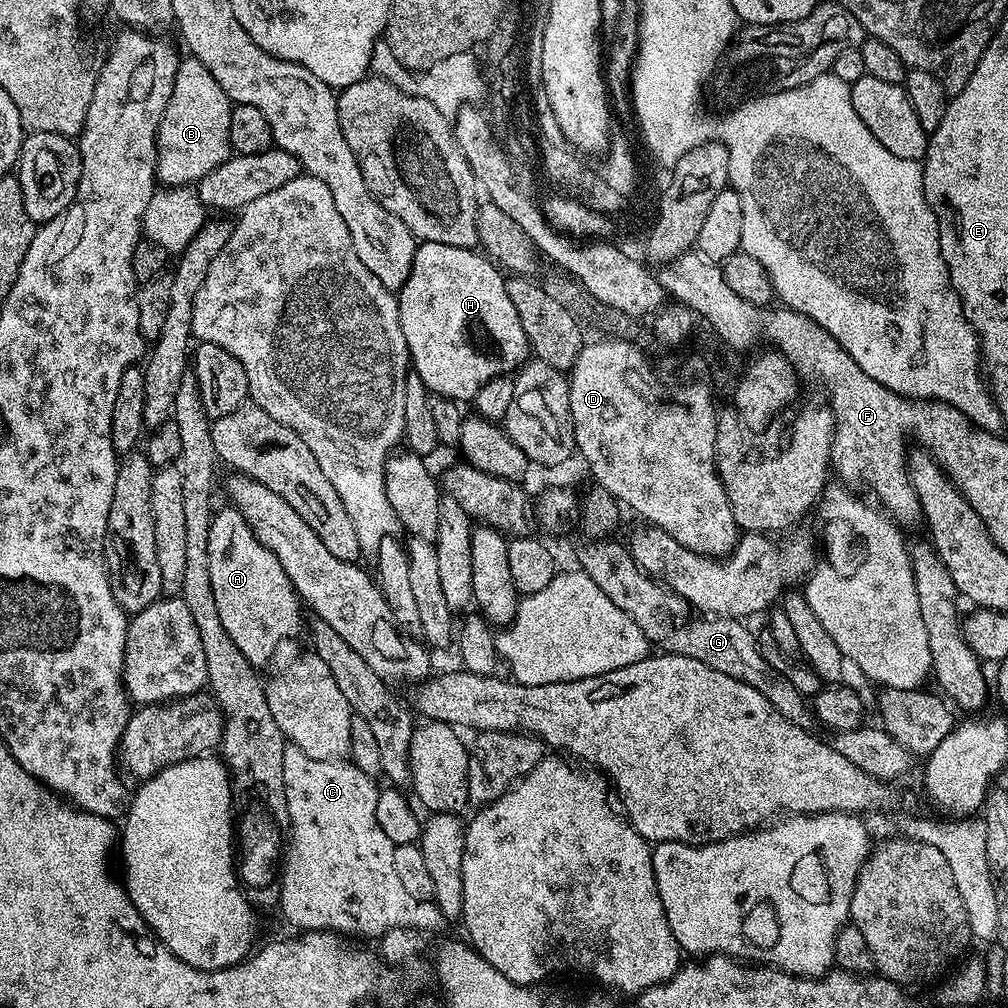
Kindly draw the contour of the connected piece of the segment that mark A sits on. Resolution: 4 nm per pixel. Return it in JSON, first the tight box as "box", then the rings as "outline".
{"box":[208,506,302,666],"outline":[[[227,506],[221,512],[215,513],[210,526],[210,542],[208,543],[208,561],[210,562],[210,586],[214,586],[214,602],[218,606],[218,618],[226,634],[230,634],[230,642],[238,646],[250,663],[261,666],[276,652],[276,647],[283,640],[296,636],[302,632],[302,601],[297,596],[290,578],[286,578],[286,570],[282,564],[258,538],[254,538],[254,530],[242,518],[242,514],[235,506]]]}

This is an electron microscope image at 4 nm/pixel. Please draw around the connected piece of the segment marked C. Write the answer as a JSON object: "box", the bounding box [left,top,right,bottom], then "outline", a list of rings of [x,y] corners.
{"box":[280,745,450,937],"outline":[[[285,745],[282,762],[282,780],[283,790],[286,793],[286,804],[288,814],[288,826],[292,832],[292,850],[284,858],[284,865],[280,874],[280,910],[283,918],[294,928],[295,931],[323,931],[333,930],[344,932],[354,932],[364,936],[379,937],[388,932],[391,928],[406,928],[422,932],[438,932],[445,927],[449,927],[450,921],[446,918],[441,908],[432,900],[422,900],[411,897],[403,888],[403,883],[399,881],[398,874],[395,873],[394,867],[394,850],[395,845],[390,842],[390,838],[383,833],[382,828],[377,822],[375,807],[377,806],[379,785],[377,781],[365,775],[357,769],[352,763],[344,760],[322,760],[310,758],[299,750],[295,745]]]}

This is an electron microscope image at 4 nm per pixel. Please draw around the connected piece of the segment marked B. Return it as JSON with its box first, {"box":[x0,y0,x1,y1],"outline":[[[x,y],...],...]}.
{"box":[156,59,234,186],"outline":[[[187,59],[179,61],[174,90],[156,135],[156,179],[164,186],[195,185],[233,155],[230,114],[234,105],[202,62]]]}

